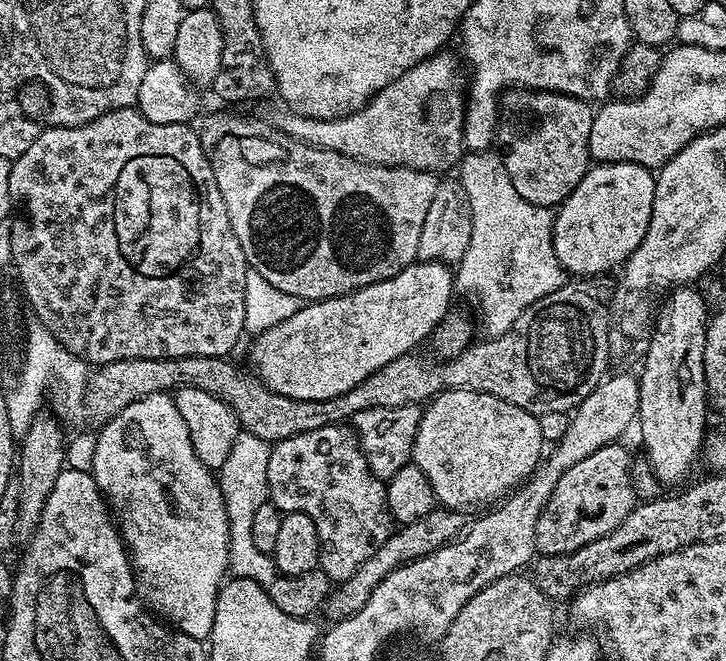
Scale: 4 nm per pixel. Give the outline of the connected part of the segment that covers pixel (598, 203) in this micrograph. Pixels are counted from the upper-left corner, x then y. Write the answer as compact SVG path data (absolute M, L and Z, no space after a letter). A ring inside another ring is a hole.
M593 163L582 182L559 205L552 221L554 254L565 273L592 278L588 276L600 276L624 265L646 238L655 189L656 176L638 164Z

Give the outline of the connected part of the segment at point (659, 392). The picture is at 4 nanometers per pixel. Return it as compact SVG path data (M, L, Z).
M677 286L665 296L668 297L665 298L664 305L661 306L660 312L658 308L654 316L650 346L642 361L644 369L638 372L640 381L638 429L640 428L640 436L644 439L644 446L648 450L647 459L657 479L661 483L683 485L684 478L691 474L696 460L698 464L701 459L706 439L704 423L708 420L708 412L710 413L710 401L704 373L704 355L708 345L710 311L708 312L708 304L696 286Z

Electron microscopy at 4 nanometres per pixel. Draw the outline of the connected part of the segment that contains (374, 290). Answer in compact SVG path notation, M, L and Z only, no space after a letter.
M420 260L406 266L406 270L394 274L394 278L386 278L377 284L360 288L357 292L349 292L347 296L305 303L298 310L298 314L286 318L286 322L278 322L278 326L270 326L270 330L259 333L253 339L256 340L252 344L255 375L267 388L286 398L338 398L338 394L354 390L358 382L382 370L386 362L394 362L394 358L409 355L423 340L425 343L439 328L445 316L449 315L452 284L454 288L454 272L449 265L434 260Z

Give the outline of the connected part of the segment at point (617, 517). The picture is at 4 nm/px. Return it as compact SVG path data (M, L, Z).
M617 442L594 450L594 454L582 458L582 462L574 462L574 466L558 478L558 486L554 486L538 518L536 550L540 556L570 554L586 546L586 542L610 534L636 507L638 497L632 483L634 456L622 445Z

